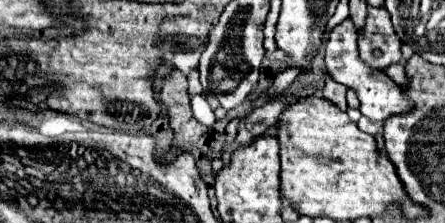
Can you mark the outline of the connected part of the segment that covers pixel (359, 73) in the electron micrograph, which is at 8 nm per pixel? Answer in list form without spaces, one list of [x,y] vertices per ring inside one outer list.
[[[350,17],[332,29],[328,43],[326,43],[326,53],[324,53],[326,69],[332,75],[332,79],[356,91],[356,95],[360,99],[362,115],[366,115],[372,121],[384,121],[386,117],[390,117],[394,113],[402,113],[402,109],[410,109],[410,101],[406,101],[406,97],[402,97],[400,87],[386,73],[370,69],[366,63],[360,61],[356,39],[358,39],[358,31]]]

